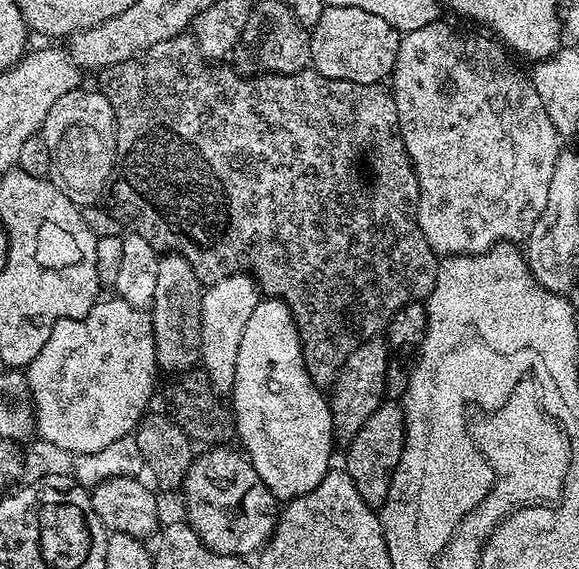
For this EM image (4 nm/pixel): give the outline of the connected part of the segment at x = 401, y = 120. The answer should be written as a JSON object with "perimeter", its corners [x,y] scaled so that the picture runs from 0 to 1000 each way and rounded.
{"perimeter":[[[755,37],[743,44],[729,44],[729,51],[696,56],[691,63],[691,84],[684,102],[684,120],[674,134],[674,160],[684,178],[684,213],[687,236],[698,269],[718,301],[718,323],[725,334],[725,351],[718,362],[718,387],[755,450],[824,448],[843,441],[855,427],[889,427],[910,422],[912,411],[922,402],[922,392],[941,366],[943,343],[950,330],[950,311],[955,309],[959,286],[971,267],[969,239],[957,227],[957,213],[950,213],[950,199],[943,199],[943,185],[936,185],[936,170],[922,156],[917,139],[905,146],[891,127],[874,112],[869,97],[841,70],[796,65],[781,56],[774,40]]]}

